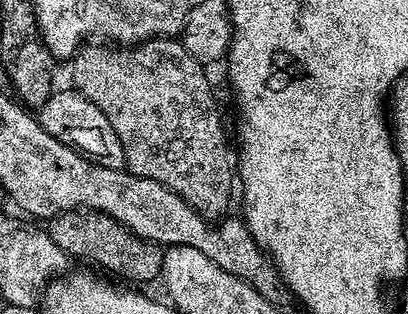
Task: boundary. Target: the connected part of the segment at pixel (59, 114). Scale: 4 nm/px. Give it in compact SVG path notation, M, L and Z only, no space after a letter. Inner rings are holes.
M73 89L55 90L48 97L48 101L44 101L44 105L37 108L36 118L45 131L56 137L56 141L68 145L73 151L80 152L93 163L117 171L125 168L124 145L120 145L120 137L116 137L116 129L112 129L108 117L104 117L104 113L96 109L96 105L92 105L92 101L88 101L88 97L84 97L80 92Z

